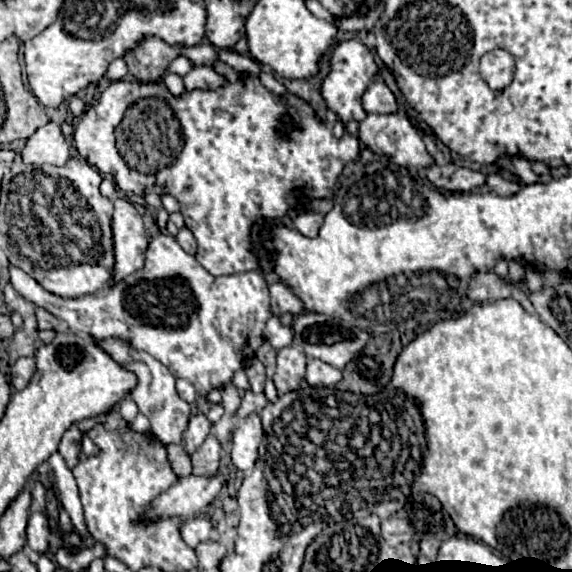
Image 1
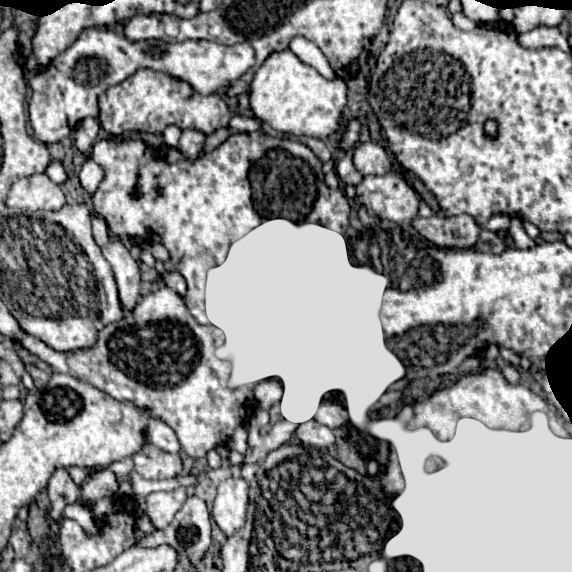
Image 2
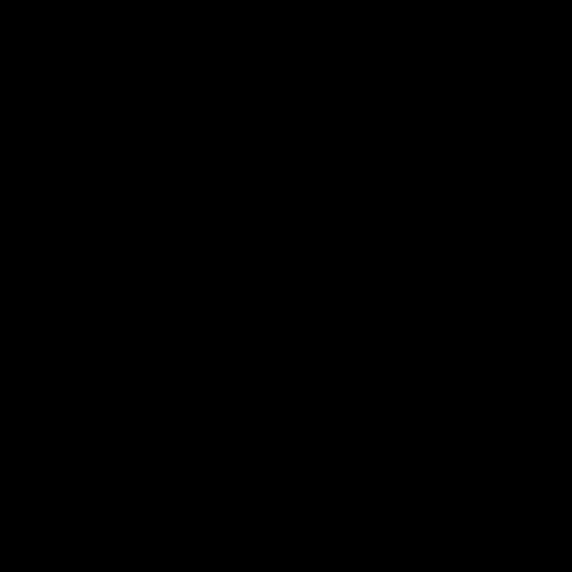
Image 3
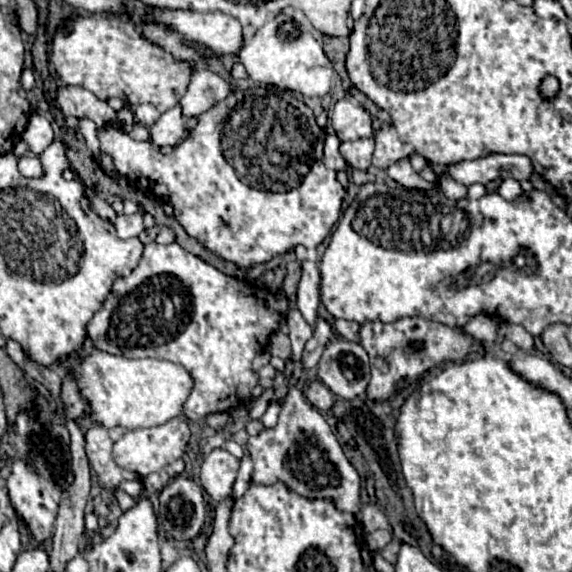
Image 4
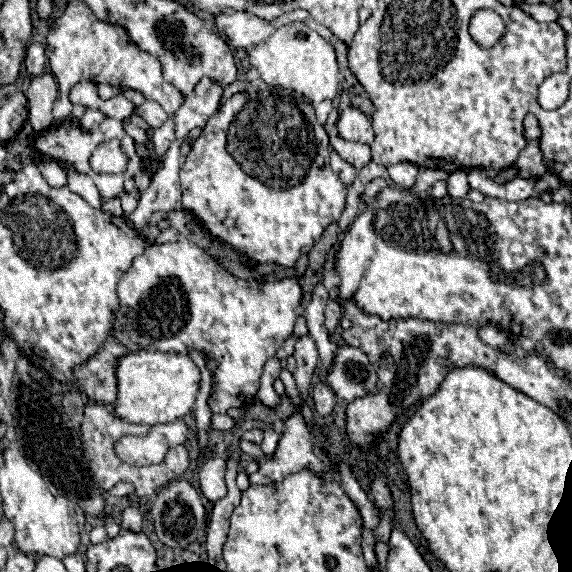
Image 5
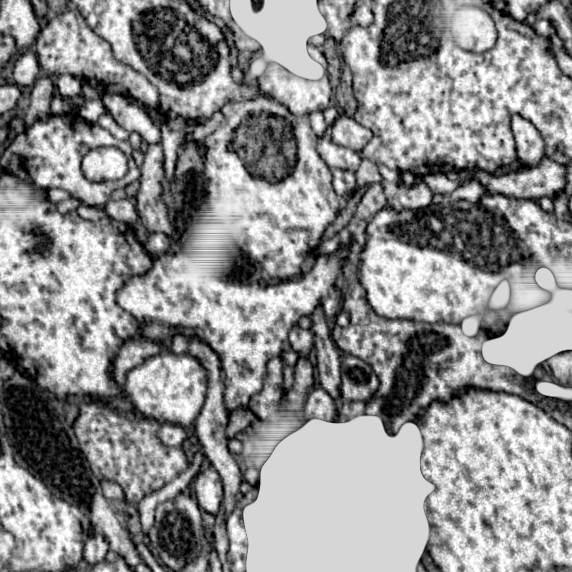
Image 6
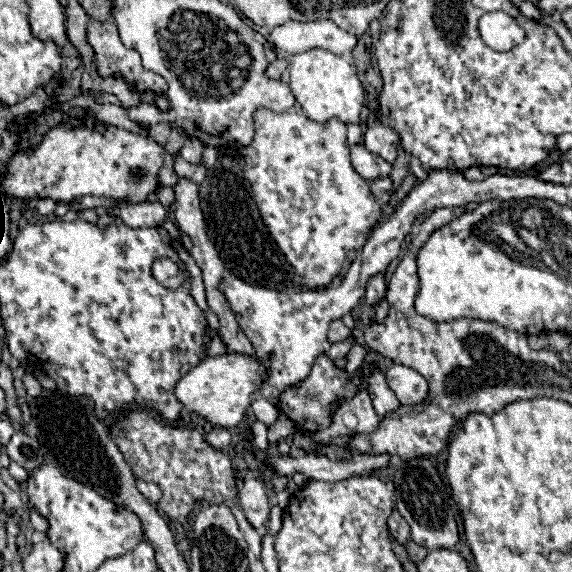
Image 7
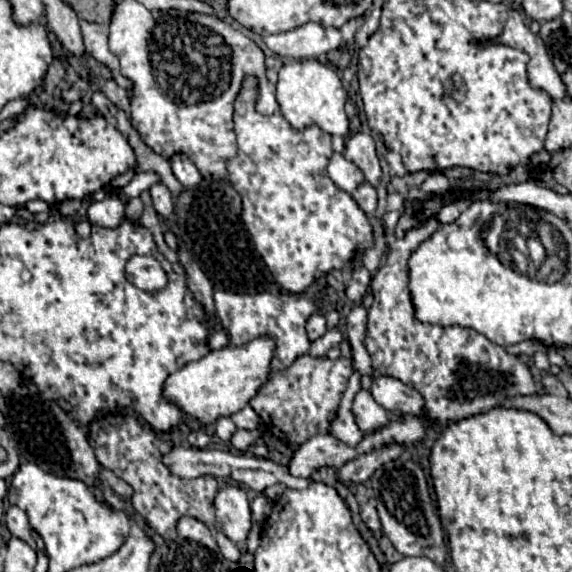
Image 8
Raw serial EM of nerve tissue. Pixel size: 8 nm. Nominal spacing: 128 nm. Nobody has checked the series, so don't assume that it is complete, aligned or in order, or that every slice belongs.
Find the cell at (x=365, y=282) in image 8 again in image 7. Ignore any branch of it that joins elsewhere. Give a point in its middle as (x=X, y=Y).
(x=376, y=290)

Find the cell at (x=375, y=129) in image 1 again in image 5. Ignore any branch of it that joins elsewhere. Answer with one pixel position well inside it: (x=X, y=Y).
(x=356, y=153)

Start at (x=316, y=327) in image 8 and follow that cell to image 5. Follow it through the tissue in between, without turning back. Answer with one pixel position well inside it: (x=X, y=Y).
(x=306, y=355)

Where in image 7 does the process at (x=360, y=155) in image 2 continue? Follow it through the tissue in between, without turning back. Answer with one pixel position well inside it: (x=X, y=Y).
(x=380, y=140)

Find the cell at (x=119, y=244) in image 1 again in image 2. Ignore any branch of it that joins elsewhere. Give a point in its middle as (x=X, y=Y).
(x=127, y=278)

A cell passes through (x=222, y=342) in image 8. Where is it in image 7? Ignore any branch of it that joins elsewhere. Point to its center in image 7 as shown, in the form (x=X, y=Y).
(x=215, y=347)

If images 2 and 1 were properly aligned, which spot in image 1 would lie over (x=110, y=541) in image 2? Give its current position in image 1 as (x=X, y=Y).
(x=125, y=492)

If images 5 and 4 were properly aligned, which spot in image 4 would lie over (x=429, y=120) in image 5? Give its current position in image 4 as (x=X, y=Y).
(x=423, y=119)

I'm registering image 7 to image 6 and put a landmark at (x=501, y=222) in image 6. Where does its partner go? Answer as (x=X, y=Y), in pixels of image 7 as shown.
(x=537, y=220)

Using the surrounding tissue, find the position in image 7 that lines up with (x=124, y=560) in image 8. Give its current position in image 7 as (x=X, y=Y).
(x=145, y=557)

